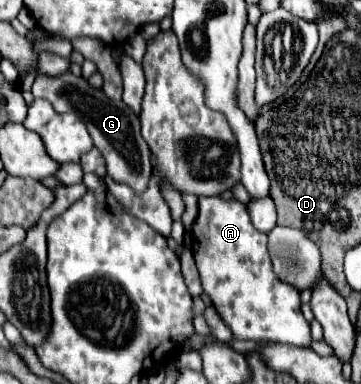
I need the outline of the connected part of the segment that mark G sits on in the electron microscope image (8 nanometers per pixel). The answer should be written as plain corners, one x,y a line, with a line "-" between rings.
38,73
32,95
48,99
52,107
58,113
72,111
80,115
80,119
86,123
88,133
94,141
94,147
102,153
108,165
108,175
118,181
130,185
134,191
144,191
148,187
148,181
152,177
152,165
150,165
150,149
146,141
140,135
140,119
134,115
134,111
124,101
110,101
102,89
94,89
86,83
86,79
76,77
72,73
60,75
56,79
50,79
50,75

